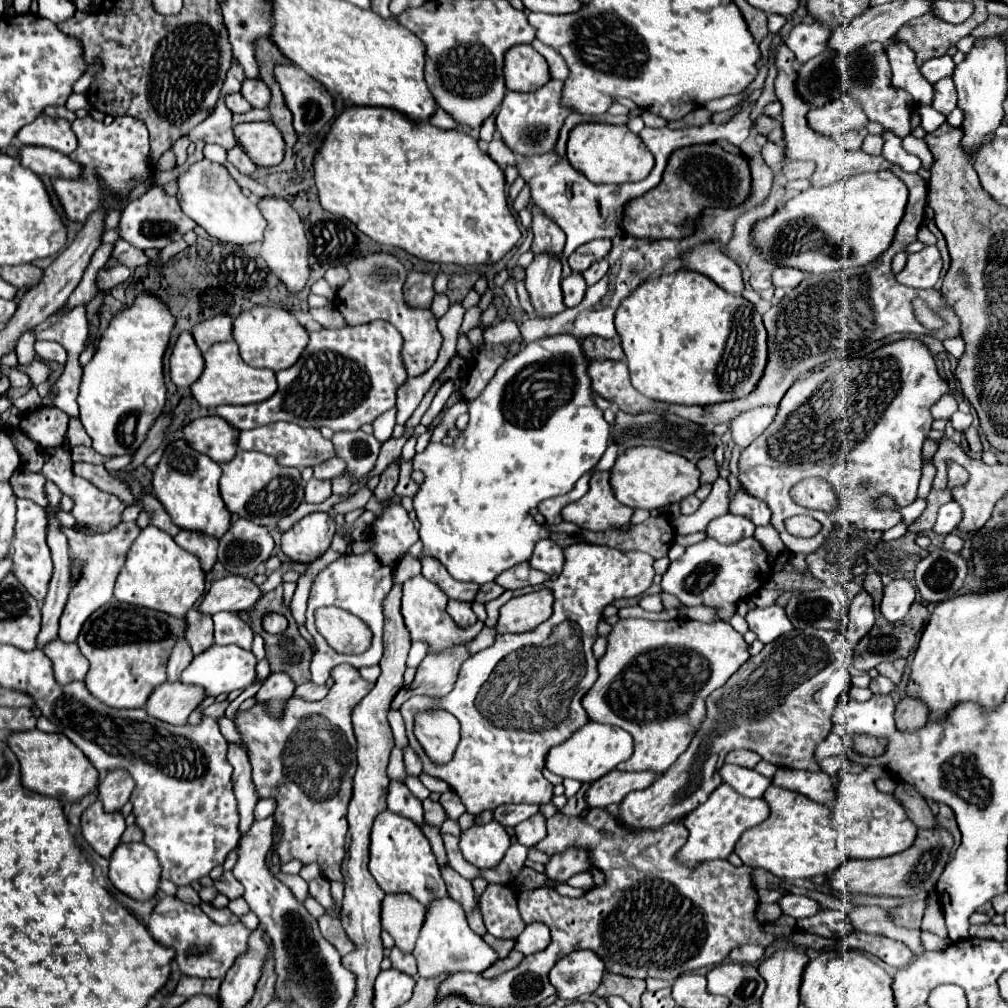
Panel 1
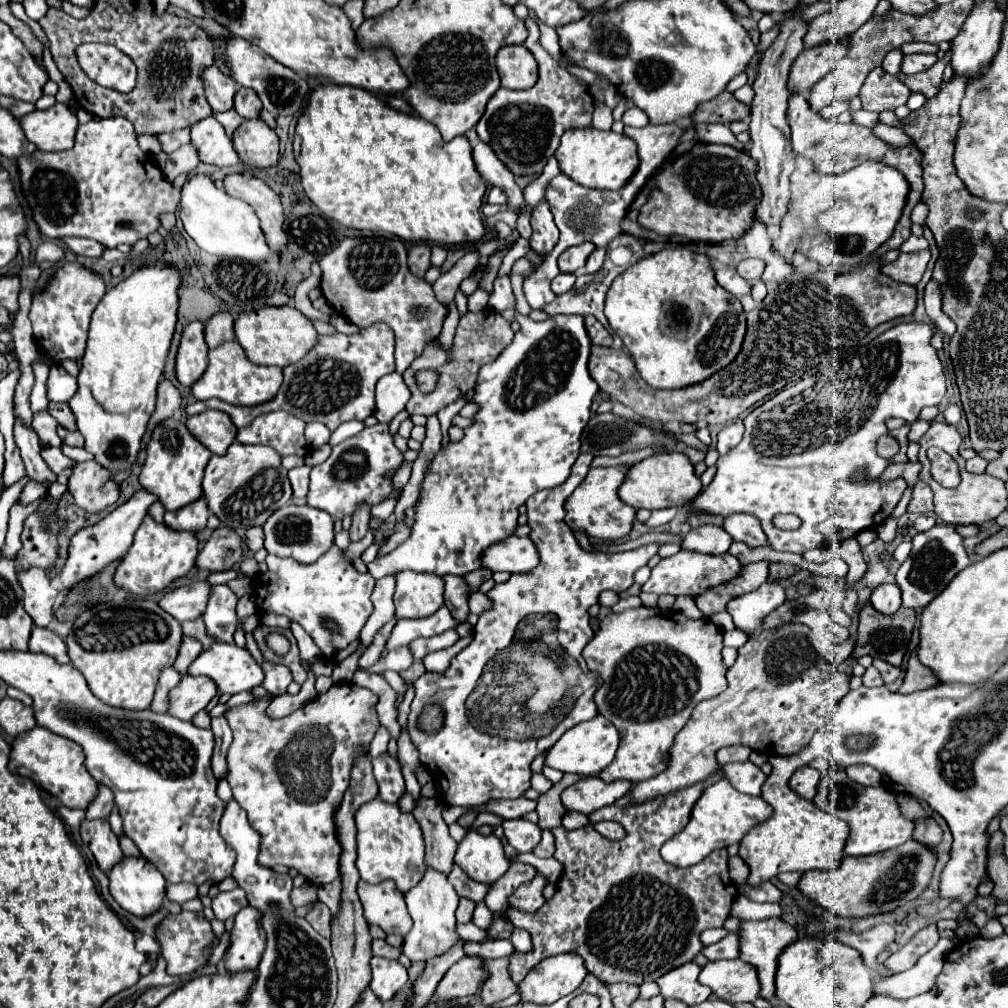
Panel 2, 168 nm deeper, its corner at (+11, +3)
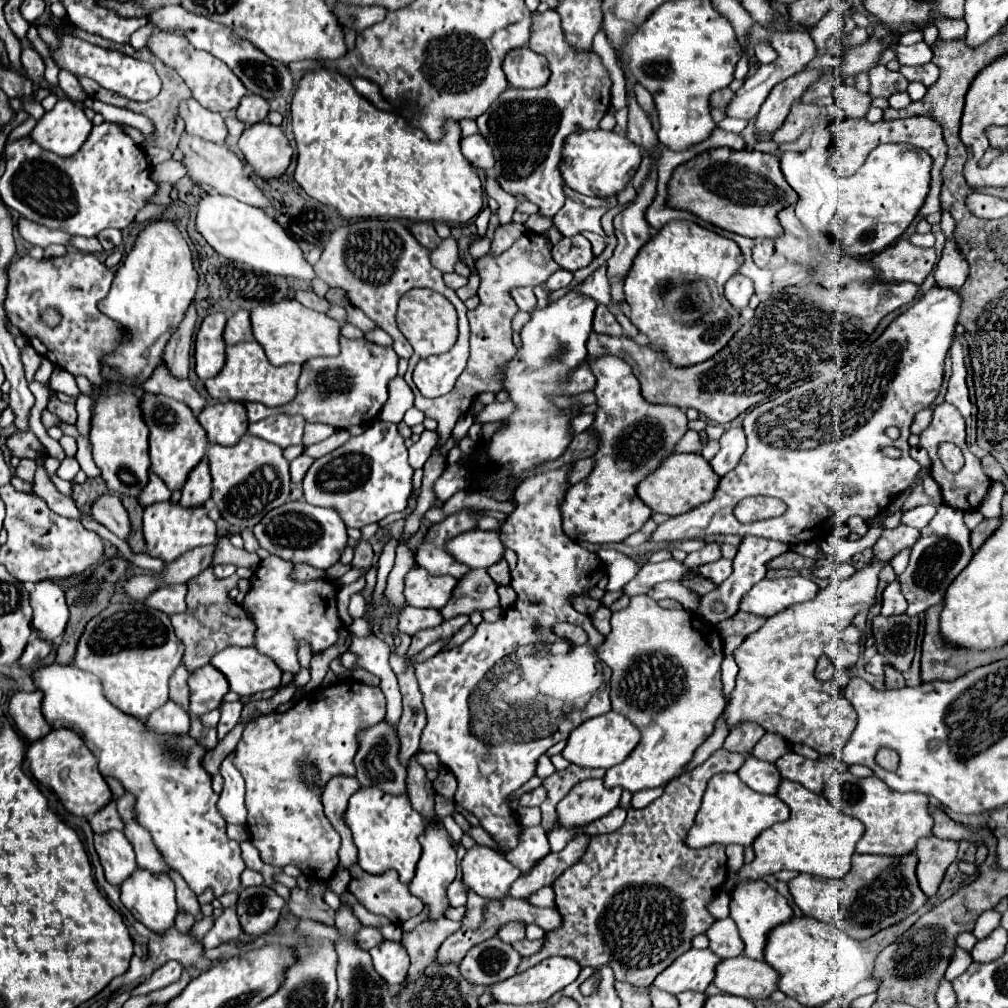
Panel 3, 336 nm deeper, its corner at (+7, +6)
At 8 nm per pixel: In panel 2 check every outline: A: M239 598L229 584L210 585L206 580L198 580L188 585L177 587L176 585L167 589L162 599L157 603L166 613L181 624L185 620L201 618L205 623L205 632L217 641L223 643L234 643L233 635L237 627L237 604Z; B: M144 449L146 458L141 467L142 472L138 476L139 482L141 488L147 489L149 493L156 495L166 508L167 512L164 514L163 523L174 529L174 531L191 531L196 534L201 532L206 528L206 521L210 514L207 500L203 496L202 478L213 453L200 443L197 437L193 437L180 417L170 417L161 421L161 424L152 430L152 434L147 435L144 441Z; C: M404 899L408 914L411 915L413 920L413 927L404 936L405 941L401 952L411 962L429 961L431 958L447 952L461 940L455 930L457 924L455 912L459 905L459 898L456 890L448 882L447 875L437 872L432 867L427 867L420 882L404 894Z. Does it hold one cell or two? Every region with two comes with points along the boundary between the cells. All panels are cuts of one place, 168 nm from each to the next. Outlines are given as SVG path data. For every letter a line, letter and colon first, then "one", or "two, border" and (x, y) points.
A: two, border (211, 585), (210, 594), (206, 607), (202, 611), (201, 618)
B: two, border (202, 495), (199, 499), (183, 507), (167, 511)
C: one

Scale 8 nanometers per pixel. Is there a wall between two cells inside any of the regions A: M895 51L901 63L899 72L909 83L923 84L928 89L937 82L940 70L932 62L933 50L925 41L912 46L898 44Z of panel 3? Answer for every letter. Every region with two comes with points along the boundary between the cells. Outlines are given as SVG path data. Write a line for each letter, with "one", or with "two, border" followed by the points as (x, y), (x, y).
A: two, border (931, 62), (921, 65), (901, 65)

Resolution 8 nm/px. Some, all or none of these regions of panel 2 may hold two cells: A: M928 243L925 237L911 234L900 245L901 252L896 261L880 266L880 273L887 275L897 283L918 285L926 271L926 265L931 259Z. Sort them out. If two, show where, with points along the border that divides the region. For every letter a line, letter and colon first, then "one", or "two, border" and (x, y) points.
A: two, border (928, 250), (914, 251), (901, 252)

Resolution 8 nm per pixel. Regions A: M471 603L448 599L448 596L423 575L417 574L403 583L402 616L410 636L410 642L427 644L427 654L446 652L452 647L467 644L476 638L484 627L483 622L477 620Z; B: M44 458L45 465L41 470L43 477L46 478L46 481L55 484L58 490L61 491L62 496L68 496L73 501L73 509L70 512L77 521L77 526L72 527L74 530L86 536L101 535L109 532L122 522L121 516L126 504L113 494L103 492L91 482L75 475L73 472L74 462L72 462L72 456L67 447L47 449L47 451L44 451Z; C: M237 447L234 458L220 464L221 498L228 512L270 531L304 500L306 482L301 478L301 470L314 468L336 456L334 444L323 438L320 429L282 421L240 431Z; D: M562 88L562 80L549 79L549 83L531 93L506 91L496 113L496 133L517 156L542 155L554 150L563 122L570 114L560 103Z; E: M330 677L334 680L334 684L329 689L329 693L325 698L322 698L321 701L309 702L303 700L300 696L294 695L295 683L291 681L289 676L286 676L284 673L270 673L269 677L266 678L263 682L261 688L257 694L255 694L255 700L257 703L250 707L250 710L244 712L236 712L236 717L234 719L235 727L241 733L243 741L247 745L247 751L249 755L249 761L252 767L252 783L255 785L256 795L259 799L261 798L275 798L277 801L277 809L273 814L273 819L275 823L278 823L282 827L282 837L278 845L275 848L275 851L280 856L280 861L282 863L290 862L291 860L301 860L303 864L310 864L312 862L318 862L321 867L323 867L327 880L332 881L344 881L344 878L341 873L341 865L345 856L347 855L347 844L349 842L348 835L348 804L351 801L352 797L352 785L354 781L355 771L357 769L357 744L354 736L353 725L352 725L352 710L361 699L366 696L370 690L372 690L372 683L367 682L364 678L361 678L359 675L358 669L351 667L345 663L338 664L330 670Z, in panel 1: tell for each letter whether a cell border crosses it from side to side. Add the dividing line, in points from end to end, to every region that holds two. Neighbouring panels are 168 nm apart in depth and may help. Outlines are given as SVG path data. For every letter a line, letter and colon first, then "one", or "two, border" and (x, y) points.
A: two, border (448, 599), (445, 610), (458, 625), (469, 626), (477, 621)
B: one
C: two, border (238, 450), (259, 451), (262, 454), (269, 455), (280, 465), (296, 467), (300, 471)
D: one
E: two, border (293, 694), (284, 705), (283, 713), (280, 717), (272, 716), (261, 703), (257, 703)

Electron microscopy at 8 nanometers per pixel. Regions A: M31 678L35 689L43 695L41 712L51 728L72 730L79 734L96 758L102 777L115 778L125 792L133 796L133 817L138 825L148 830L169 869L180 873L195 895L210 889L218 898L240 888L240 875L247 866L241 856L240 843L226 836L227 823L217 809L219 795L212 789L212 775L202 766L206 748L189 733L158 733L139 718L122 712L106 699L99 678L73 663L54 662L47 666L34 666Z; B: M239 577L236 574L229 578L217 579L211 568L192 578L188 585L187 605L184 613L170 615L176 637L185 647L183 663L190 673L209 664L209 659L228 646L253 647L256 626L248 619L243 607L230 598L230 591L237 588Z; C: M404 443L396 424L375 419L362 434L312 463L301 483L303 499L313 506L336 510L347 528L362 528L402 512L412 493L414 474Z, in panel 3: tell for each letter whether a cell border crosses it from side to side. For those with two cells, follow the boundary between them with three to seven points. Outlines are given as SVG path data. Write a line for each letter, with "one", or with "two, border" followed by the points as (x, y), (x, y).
A: one
B: one
C: one

